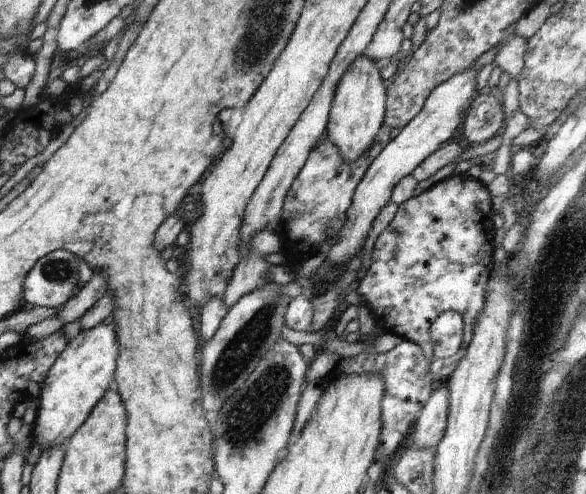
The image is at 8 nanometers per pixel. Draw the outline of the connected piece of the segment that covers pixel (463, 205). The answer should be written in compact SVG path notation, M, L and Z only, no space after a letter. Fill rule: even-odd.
M452 174L434 187L409 198L396 206L393 220L378 236L374 252L372 252L371 266L366 276L359 280L358 294L364 298L364 303L384 333L396 334L403 341L415 343L429 361L429 374L432 381L443 381L445 384L456 371L461 359L464 359L468 345L474 337L477 319L485 306L487 283L494 266L495 228L492 218L493 205L486 184L474 180L466 174ZM453 311L463 319L464 343L455 356L448 359L435 358L430 343L429 331L436 318L444 312Z

